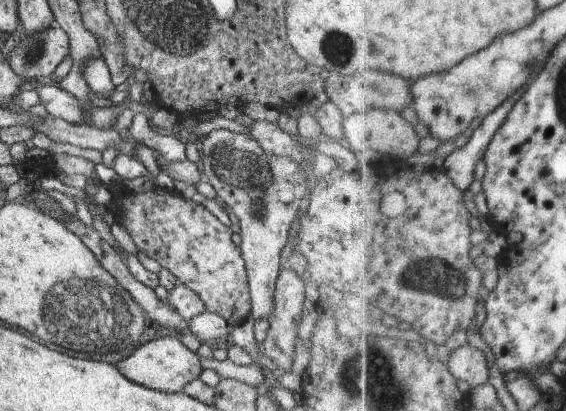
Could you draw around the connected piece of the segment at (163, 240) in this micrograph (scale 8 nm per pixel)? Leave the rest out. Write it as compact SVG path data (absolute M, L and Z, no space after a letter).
M167 183L140 194L125 192L117 196L116 204L119 206L121 224L138 252L154 260L161 269L167 270L178 284L189 288L199 298L206 312L223 318L231 326L243 322L249 312L248 285L240 248L231 242L232 232L229 227L221 224L199 204L185 200Z

